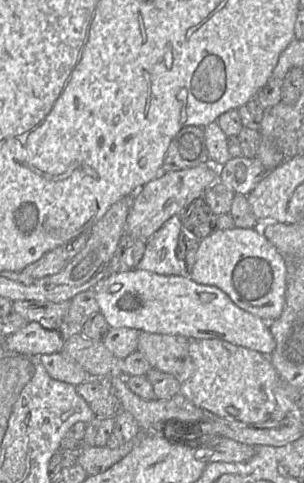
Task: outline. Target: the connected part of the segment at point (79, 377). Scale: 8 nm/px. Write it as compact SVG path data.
M61 352L41 355L40 360L55 380L77 386L91 378L77 362Z

